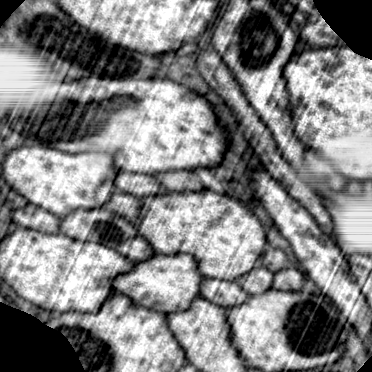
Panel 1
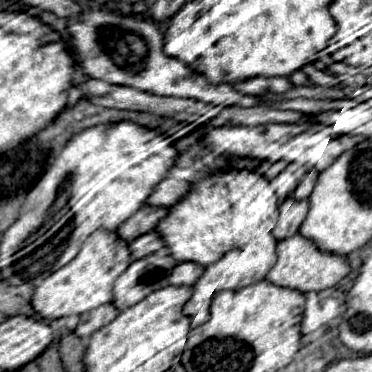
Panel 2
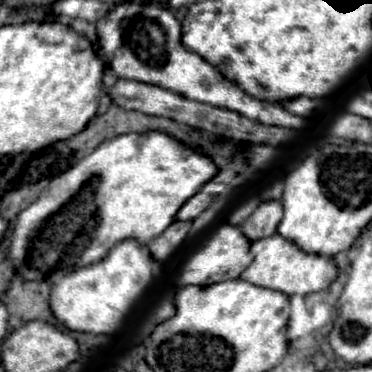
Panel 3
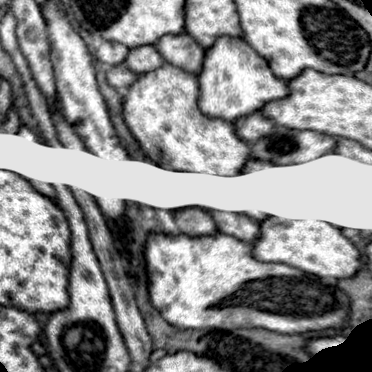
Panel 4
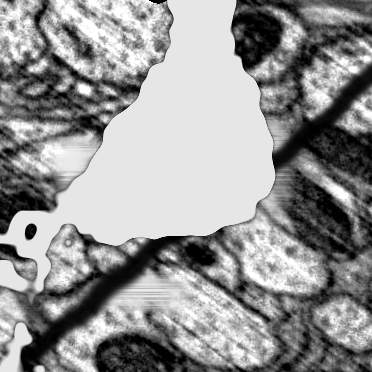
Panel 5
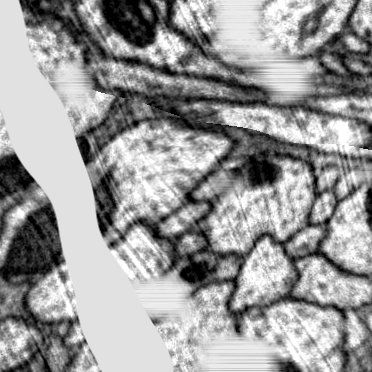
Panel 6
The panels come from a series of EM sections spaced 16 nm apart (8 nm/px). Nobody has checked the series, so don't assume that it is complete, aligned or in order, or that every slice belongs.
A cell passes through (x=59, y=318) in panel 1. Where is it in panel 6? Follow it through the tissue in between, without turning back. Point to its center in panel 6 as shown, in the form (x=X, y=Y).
(x=290, y=351)

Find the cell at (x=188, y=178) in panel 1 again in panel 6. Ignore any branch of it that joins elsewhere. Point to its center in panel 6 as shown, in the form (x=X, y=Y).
(x=220, y=181)

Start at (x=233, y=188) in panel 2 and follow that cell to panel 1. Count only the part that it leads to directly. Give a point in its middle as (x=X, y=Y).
(x=223, y=238)

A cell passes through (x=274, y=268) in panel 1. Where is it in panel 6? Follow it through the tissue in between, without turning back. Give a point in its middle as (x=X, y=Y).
(x=327, y=179)

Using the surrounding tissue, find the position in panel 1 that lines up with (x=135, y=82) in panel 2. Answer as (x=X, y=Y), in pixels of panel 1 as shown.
(x=241, y=73)

